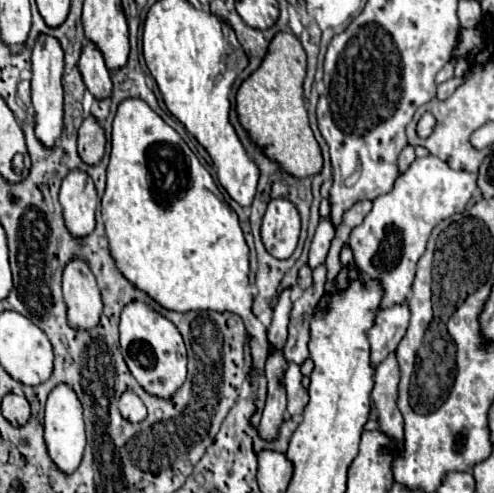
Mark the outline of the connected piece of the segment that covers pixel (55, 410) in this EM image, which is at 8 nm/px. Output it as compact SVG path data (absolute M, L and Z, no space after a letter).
M59 383L47 399L45 405L45 441L51 459L59 469L71 473L79 467L83 451L85 451L85 419L83 419L83 405L69 383Z

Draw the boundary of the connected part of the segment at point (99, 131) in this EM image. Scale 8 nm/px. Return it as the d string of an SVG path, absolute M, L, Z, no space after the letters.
M93 115L85 117L79 129L79 155L83 157L83 161L89 165L99 163L105 153L105 143L105 131L99 121Z

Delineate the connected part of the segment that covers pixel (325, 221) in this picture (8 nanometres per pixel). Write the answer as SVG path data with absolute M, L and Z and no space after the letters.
M323 217L319 221L319 227L315 231L315 237L313 237L313 243L311 243L311 251L309 251L311 269L315 269L317 265L325 263L325 257L327 257L327 251L331 247L333 237L335 237L335 225L333 225L331 217Z

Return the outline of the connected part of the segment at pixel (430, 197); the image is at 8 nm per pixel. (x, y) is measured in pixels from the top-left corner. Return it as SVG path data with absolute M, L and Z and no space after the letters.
M435 155L415 159L411 167L397 177L391 193L373 201L371 213L351 231L349 247L355 255L355 265L363 269L365 277L383 281L383 307L405 303L415 279L415 267L425 253L427 239L435 225L443 219L463 213L473 191L477 189L477 173L455 171Z

